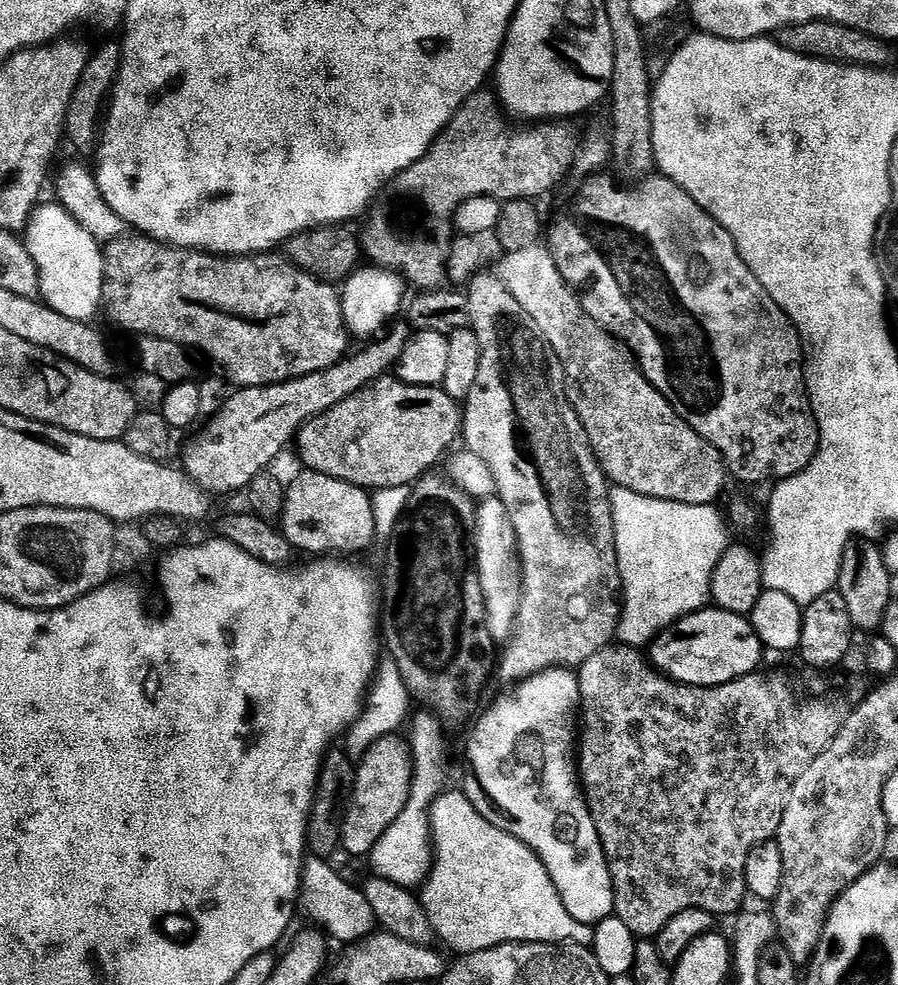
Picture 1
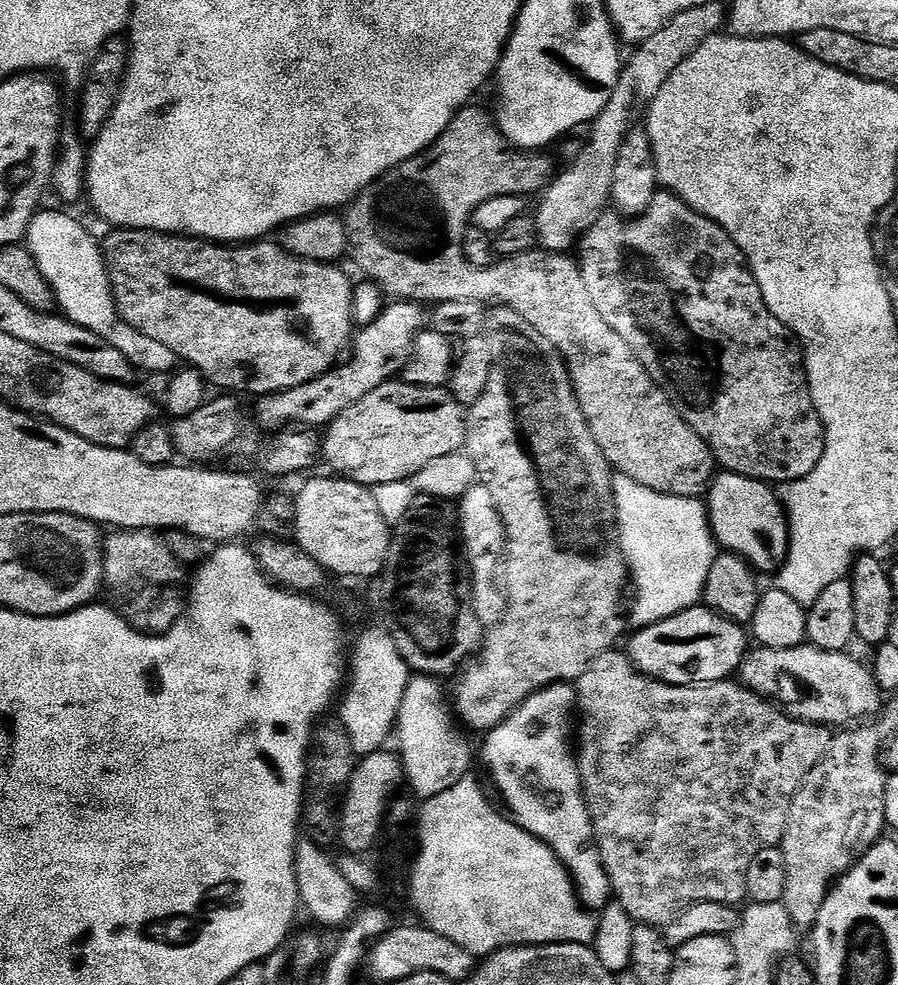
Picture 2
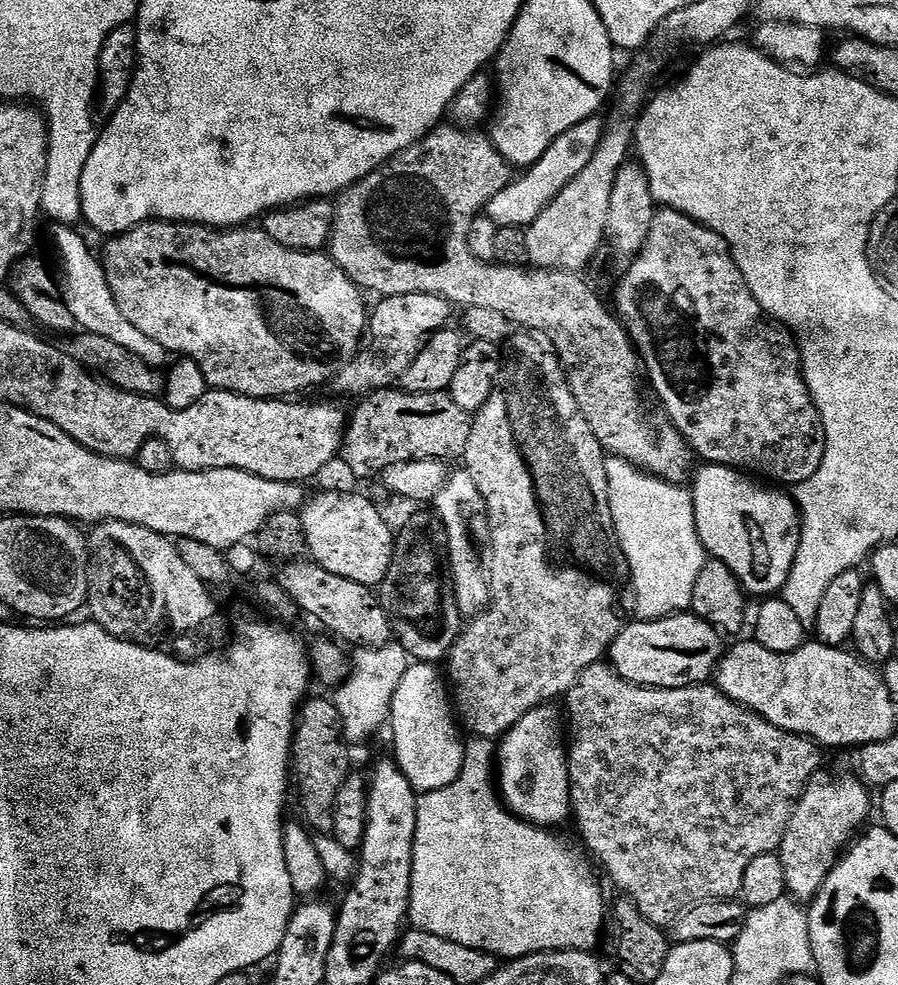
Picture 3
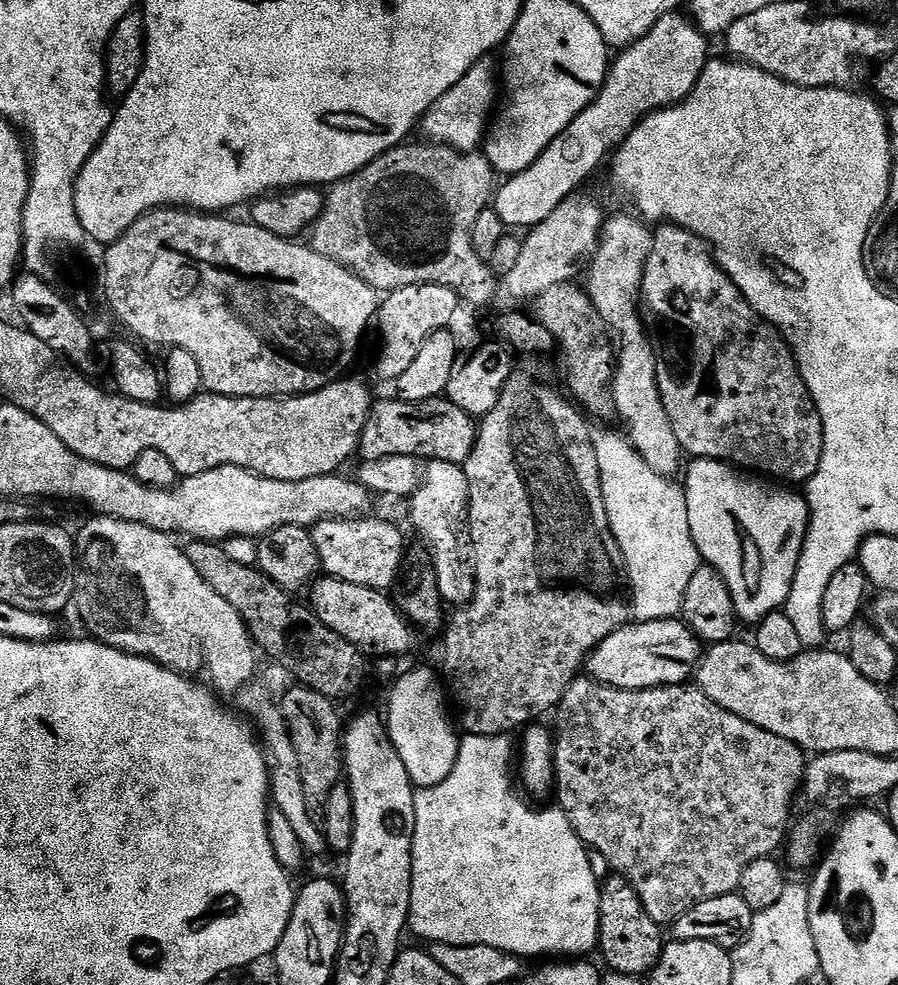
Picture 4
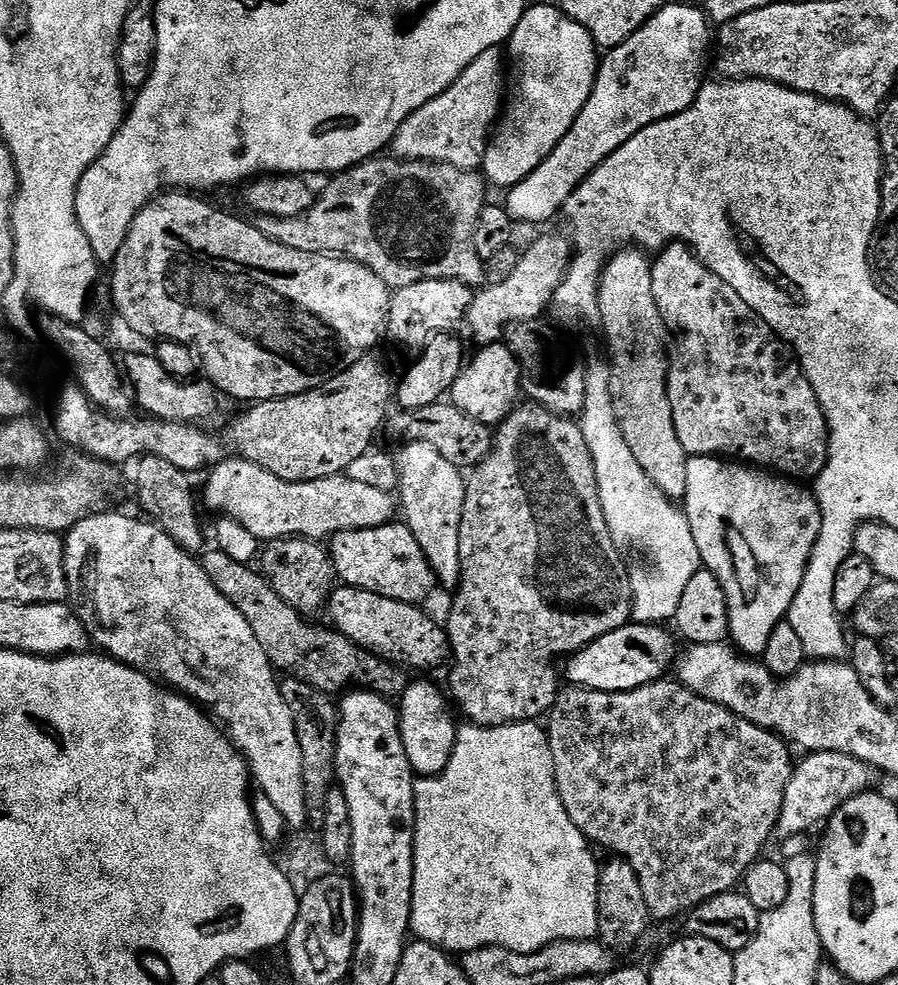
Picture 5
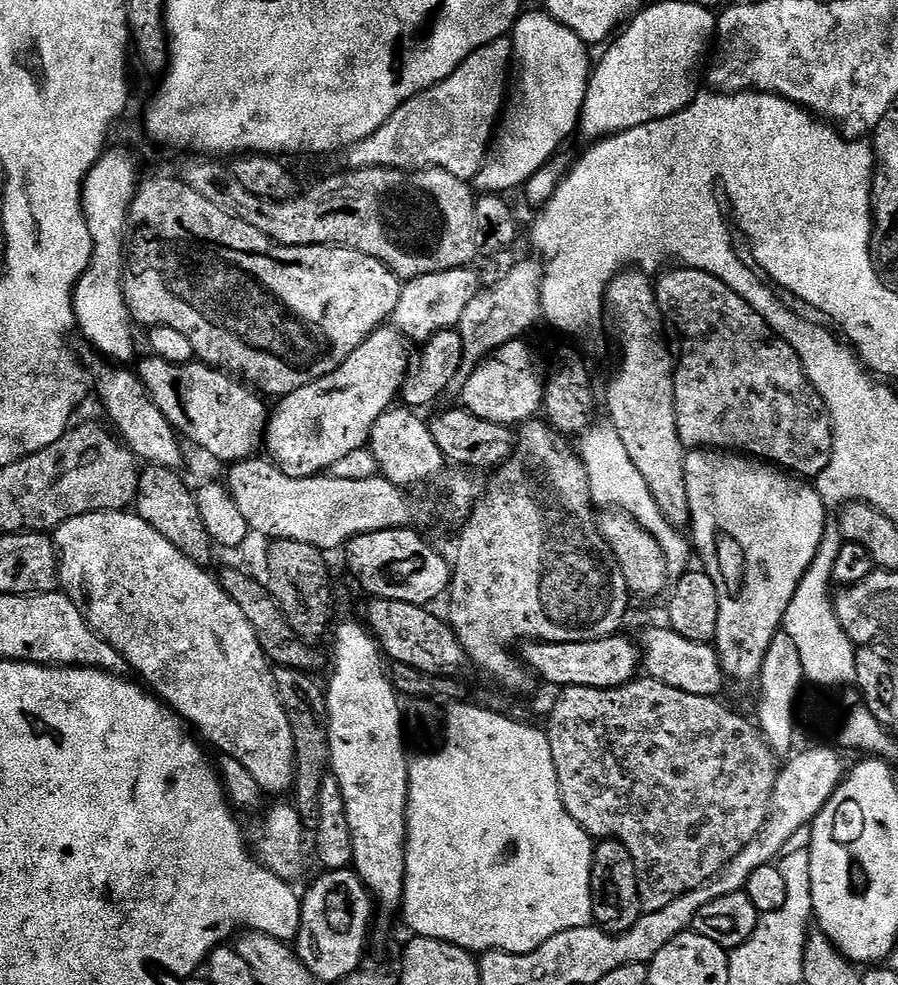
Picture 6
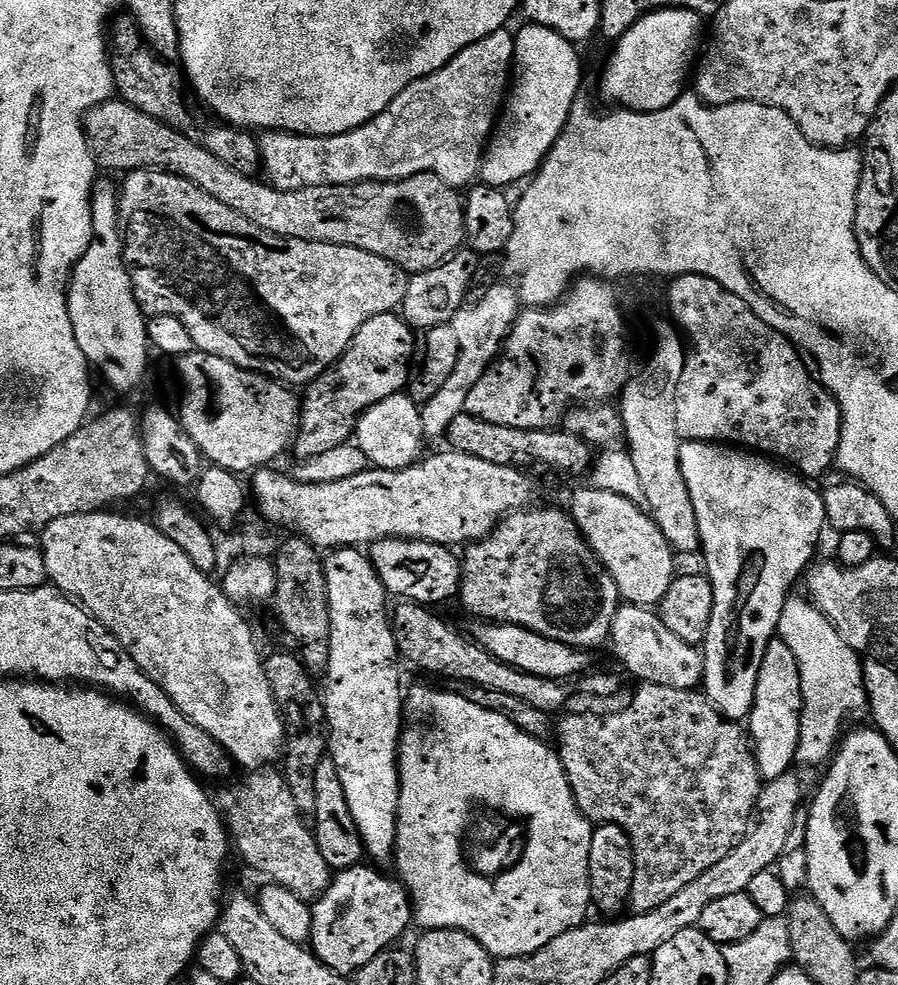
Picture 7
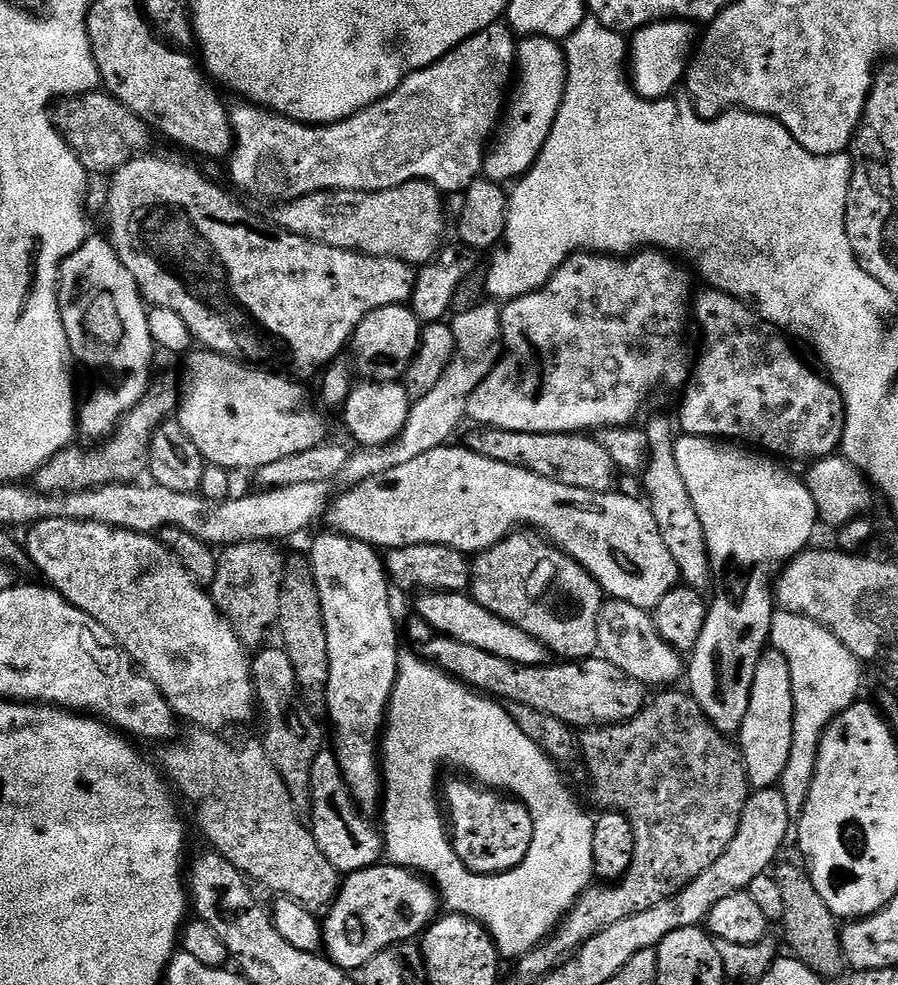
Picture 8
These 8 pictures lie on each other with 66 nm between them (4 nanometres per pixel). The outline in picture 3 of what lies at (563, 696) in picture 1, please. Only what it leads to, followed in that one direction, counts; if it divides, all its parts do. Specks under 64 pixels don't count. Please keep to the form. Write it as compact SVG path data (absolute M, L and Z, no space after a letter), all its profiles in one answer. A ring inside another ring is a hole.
M556 706L530 710L498 744L498 788L505 805L520 819L549 830L569 823L572 791L568 773L566 728ZM561 724L561 725L560 725ZM501 743L501 744L500 744Z

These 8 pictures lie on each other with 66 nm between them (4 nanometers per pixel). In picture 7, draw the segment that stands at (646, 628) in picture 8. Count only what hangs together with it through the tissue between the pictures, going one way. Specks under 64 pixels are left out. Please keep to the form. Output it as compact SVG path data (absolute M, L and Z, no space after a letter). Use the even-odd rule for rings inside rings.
M621 603L619 610L614 614L614 622L612 623L612 635L610 637L610 645L612 644L612 652L618 659L624 663L624 668L632 676L637 676L637 681L645 684L657 684L658 686L670 686L674 690L696 690L701 687L704 679L704 654L699 647L682 642L682 638L678 638L678 634L666 630L666 622L662 622L662 618L651 607L641 606L639 604Z

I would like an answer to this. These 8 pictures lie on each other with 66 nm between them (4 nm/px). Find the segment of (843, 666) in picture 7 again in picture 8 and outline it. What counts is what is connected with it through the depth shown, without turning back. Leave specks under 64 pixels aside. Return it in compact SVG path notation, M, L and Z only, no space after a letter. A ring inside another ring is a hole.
M780 610L773 615L770 644L786 654L794 682L794 742L790 746L790 762L786 762L786 770L778 787L782 798L786 798L786 814L790 814L790 822L796 826L799 825L808 801L824 731L835 716L857 703L862 664L841 640L830 634L830 630L794 612Z

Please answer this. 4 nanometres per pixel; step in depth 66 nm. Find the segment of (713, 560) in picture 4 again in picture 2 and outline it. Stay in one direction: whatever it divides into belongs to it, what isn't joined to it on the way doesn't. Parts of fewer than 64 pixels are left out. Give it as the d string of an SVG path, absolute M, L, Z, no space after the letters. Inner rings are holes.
M725 471L713 479L712 487L706 493L708 522L712 525L712 535L716 537L717 545L725 552L733 552L735 556L740 556L760 574L774 571L783 560L785 563L790 552L788 517L781 497L777 493L775 496L772 492L775 491L763 480L751 480L745 476L739 476L736 472Z

